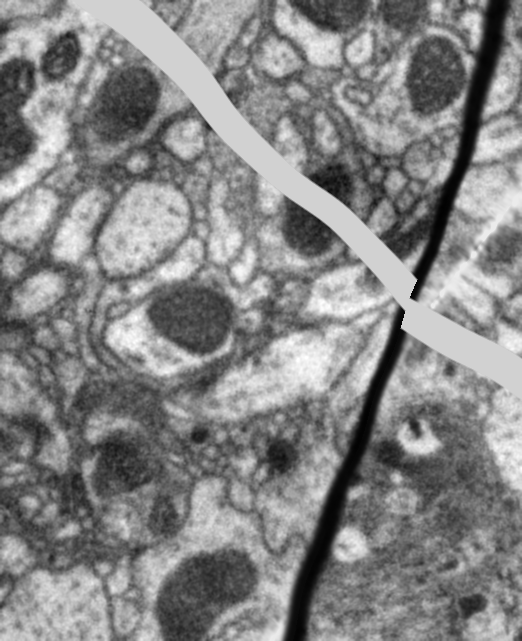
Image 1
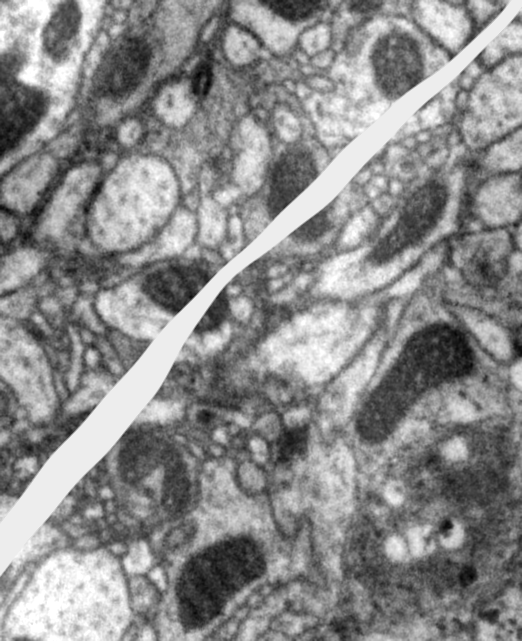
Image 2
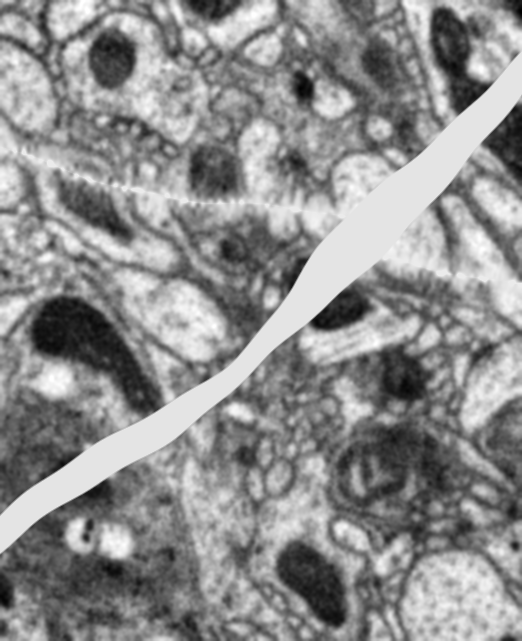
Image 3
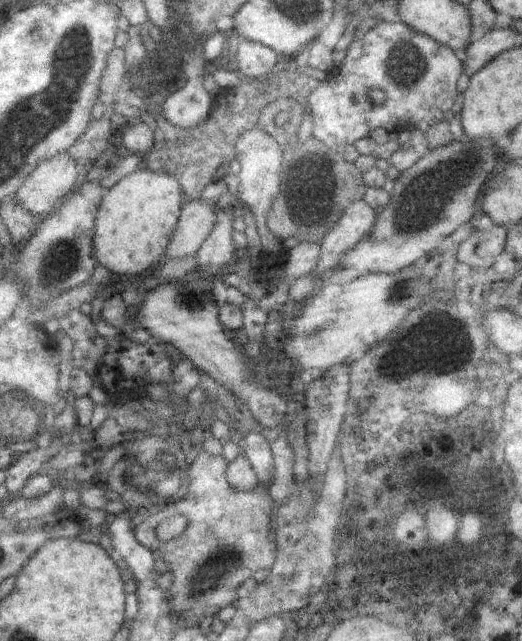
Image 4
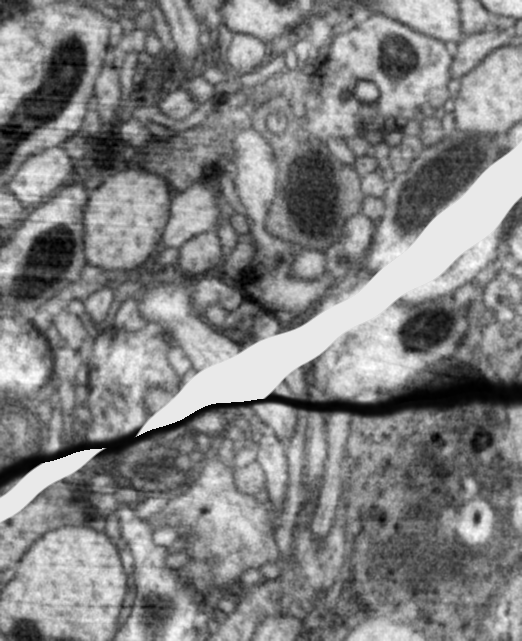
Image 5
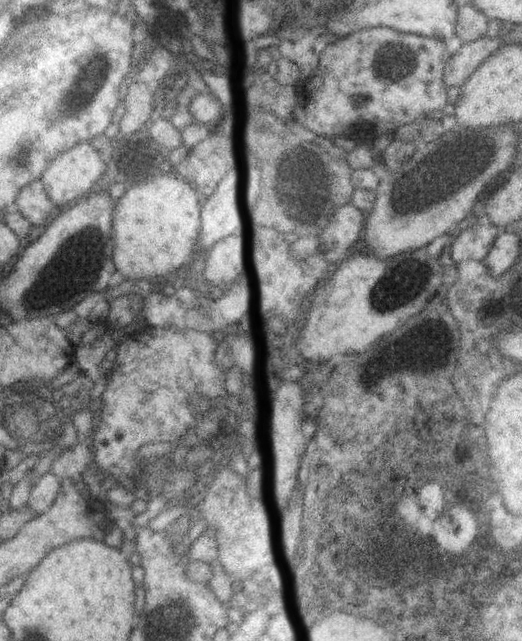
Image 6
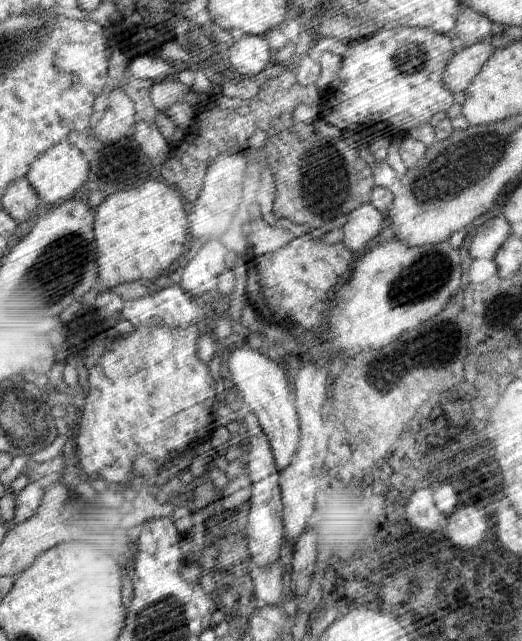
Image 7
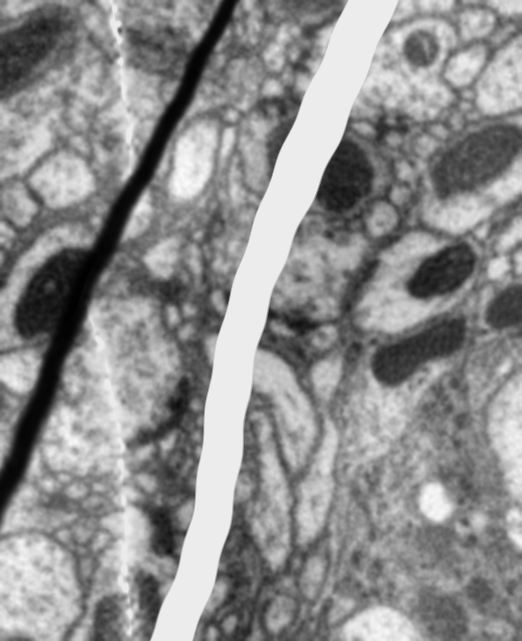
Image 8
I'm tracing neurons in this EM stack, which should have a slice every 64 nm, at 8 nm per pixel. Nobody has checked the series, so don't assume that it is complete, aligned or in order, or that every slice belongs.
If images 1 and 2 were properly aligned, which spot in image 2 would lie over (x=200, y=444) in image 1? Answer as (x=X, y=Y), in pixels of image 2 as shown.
(x=206, y=428)

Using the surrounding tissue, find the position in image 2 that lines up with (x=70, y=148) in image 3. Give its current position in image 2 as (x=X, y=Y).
(x=450, y=161)

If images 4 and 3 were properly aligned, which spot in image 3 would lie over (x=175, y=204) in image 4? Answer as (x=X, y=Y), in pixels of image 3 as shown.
(x=337, y=188)

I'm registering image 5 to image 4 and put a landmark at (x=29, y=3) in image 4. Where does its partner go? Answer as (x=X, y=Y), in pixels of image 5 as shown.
(x=22, y=1)

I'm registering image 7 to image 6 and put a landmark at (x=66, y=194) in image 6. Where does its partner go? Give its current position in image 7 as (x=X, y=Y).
(x=49, y=196)

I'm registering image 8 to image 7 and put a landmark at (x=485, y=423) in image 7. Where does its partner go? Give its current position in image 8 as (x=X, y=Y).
(x=486, y=414)

